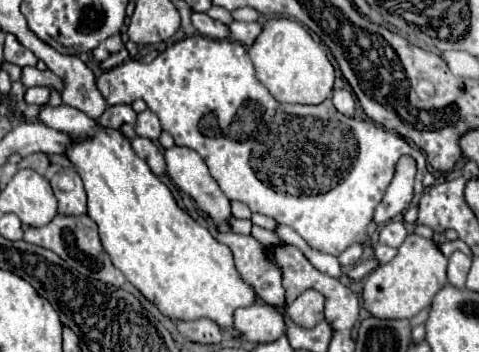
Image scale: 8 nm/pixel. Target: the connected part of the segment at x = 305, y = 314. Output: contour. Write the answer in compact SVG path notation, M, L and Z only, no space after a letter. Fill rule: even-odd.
M305 290L291 304L291 320L301 328L313 328L323 320L323 302L325 298L315 290Z

